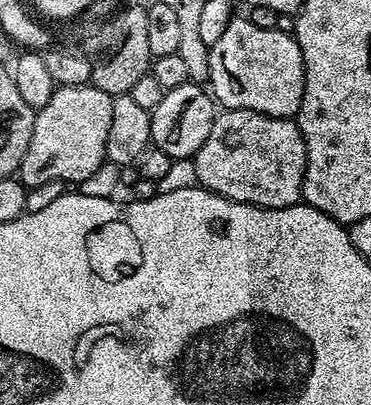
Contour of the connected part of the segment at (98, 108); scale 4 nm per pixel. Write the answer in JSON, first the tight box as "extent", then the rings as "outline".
{"extent":[18,85,112,189],"outline":[[[91,85],[57,87],[50,101],[36,111],[34,133],[30,133],[30,145],[20,162],[18,179],[28,189],[59,179],[65,185],[80,184],[106,162],[106,133],[110,133],[111,116],[112,96],[102,93],[102,89]]]}

